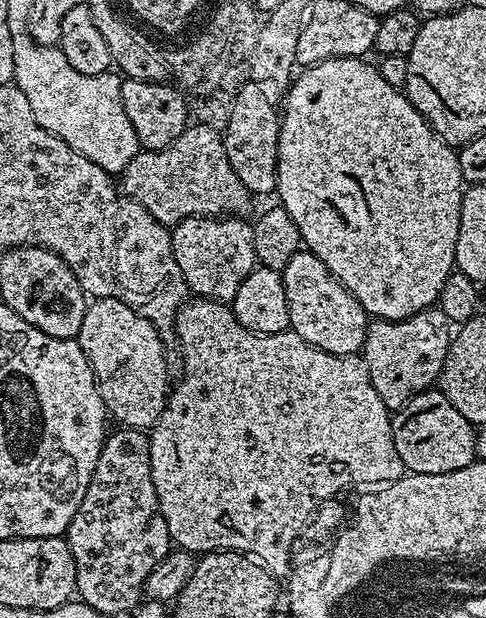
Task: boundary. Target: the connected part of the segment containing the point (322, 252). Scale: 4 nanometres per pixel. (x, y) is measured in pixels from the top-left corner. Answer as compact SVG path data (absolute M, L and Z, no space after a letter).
M361 57L358 59L327 59L321 63L316 63L312 67L305 67L299 73L300 76L293 81L292 87L287 88L286 98L282 103L282 118L280 121L280 136L278 137L278 177L276 178L275 194L280 195L278 199L279 206L286 209L286 213L290 213L290 217L294 221L294 225L298 225L298 233L300 234L303 246L307 250L314 252L318 257L318 261L322 261L322 265L326 265L326 269L330 269L330 273L334 273L334 277L340 284L360 302L362 309L372 319L405 319L414 313L418 313L422 309L433 306L439 300L442 293L442 285L446 285L446 277L450 277L456 266L456 246L458 245L458 221L462 213L462 197L466 190L466 184L462 177L462 169L460 168L460 156L454 150L453 144L447 143L440 138L431 125L423 119L418 113L415 105L409 101L407 94L401 88L390 85L390 81L386 81L386 77L382 77L379 66L368 64L367 58Z

